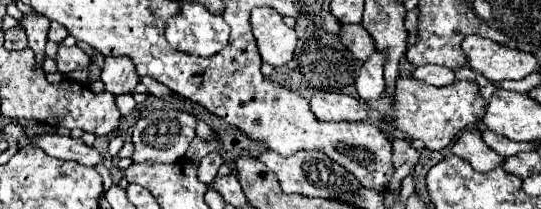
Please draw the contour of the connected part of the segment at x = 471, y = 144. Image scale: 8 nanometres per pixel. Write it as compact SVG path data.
M467 129L465 133L461 133L451 147L451 155L469 161L477 171L491 171L503 163L503 159L493 153L493 149L485 145L485 141L481 141L479 129Z

